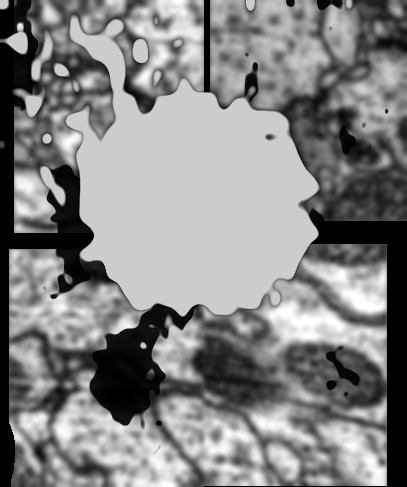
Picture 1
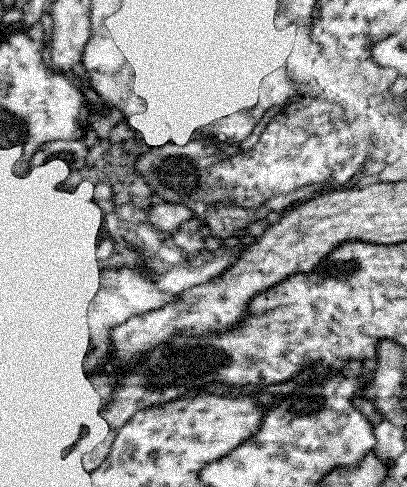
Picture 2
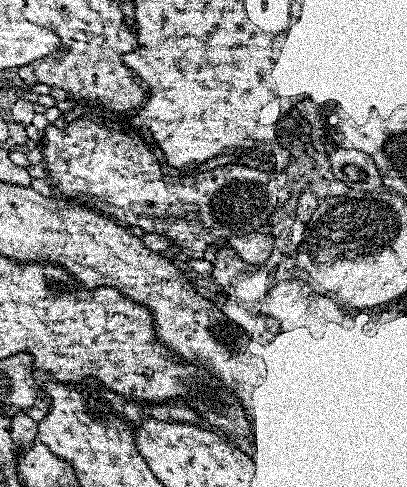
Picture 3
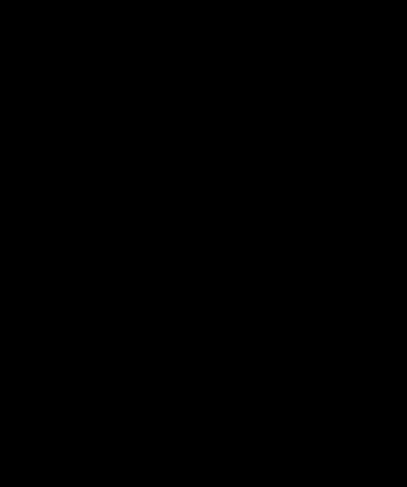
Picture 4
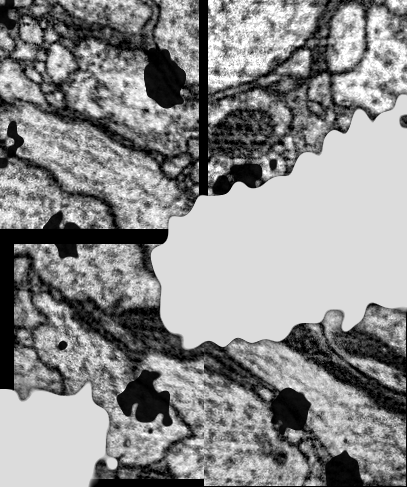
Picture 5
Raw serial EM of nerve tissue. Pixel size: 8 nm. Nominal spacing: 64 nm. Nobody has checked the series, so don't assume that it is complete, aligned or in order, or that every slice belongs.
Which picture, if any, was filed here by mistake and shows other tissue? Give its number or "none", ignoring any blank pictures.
none

